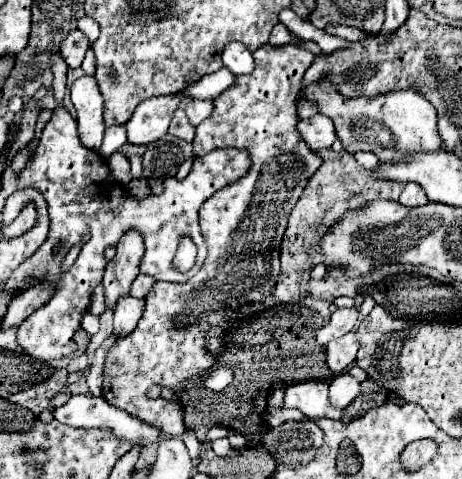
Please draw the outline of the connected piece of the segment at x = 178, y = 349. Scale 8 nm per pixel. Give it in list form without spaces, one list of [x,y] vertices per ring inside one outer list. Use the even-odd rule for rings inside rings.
[[[285,44],[281,48],[261,46],[257,52],[253,52],[253,58],[255,58],[255,70],[247,76],[239,76],[229,90],[225,90],[219,98],[215,98],[213,114],[197,126],[197,134],[193,140],[195,156],[205,156],[221,146],[245,148],[251,152],[253,166],[247,172],[247,176],[215,192],[201,206],[199,210],[201,234],[207,242],[207,258],[201,270],[183,284],[157,282],[145,298],[147,306],[137,328],[131,334],[115,340],[103,364],[103,398],[109,404],[115,404],[115,408],[123,408],[131,416],[152,424],[166,435],[173,437],[182,436],[186,431],[179,404],[165,402],[161,398],[149,400],[145,392],[151,386],[181,390],[191,376],[201,376],[207,370],[211,370],[215,358],[203,344],[205,342],[203,332],[207,332],[211,326],[223,320],[225,302],[229,302],[229,298],[271,294],[279,276],[279,246],[287,226],[287,216],[291,214],[295,200],[299,200],[309,178],[321,166],[321,158],[307,148],[307,144],[297,132],[297,108],[295,108],[297,94],[303,88],[303,76],[307,68],[313,64],[315,56],[303,46]]]

